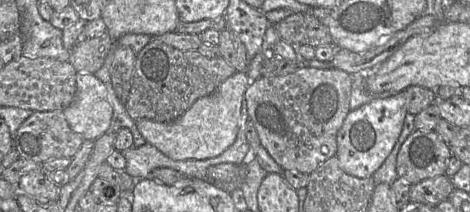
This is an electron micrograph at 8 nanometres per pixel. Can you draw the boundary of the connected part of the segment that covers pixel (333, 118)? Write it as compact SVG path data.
M299 67L283 76L263 77L250 83L244 98L249 119L254 123L261 145L285 170L311 174L320 164L337 152L337 133L350 111L352 76L338 69Z

